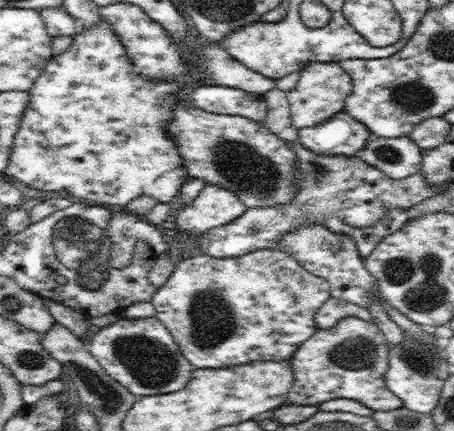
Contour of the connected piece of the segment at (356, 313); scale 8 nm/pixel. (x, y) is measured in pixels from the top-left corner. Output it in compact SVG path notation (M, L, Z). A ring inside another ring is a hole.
M332 297L316 311L314 316L318 328L332 328L345 317L355 317L365 322L374 322L369 309L354 305L353 302Z

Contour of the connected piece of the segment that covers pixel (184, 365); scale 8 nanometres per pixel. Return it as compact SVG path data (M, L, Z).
M155 316L144 319L122 318L102 327L91 336L87 347L100 366L136 397L182 390L194 369L181 353L170 331Z

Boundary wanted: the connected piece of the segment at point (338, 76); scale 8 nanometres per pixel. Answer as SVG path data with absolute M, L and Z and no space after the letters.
M308 63L300 72L297 86L287 93L293 125L300 130L328 121L334 114L344 110L344 102L351 92L352 80L339 63Z

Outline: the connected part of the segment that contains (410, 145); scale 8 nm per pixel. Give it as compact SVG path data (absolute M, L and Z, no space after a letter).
M370 133L366 146L356 151L356 157L365 160L370 166L382 170L392 180L404 180L420 172L422 166L422 149L408 136L398 138L378 137Z

